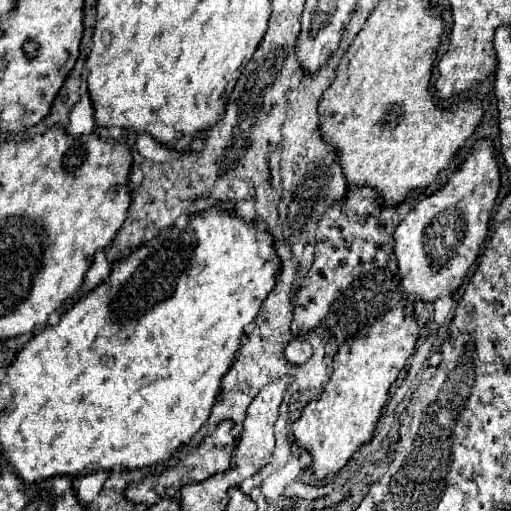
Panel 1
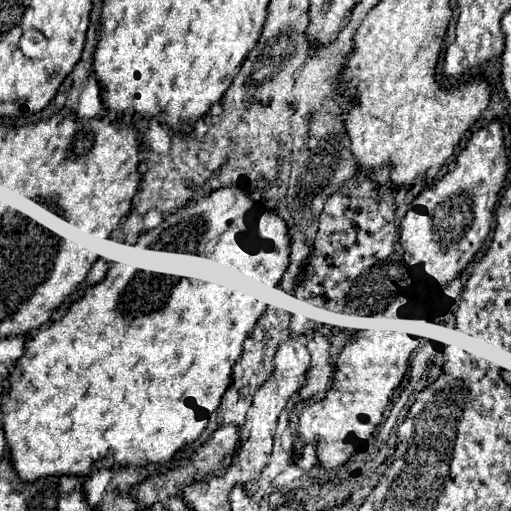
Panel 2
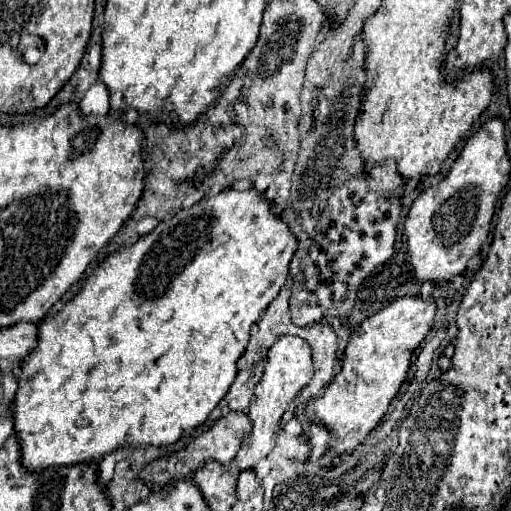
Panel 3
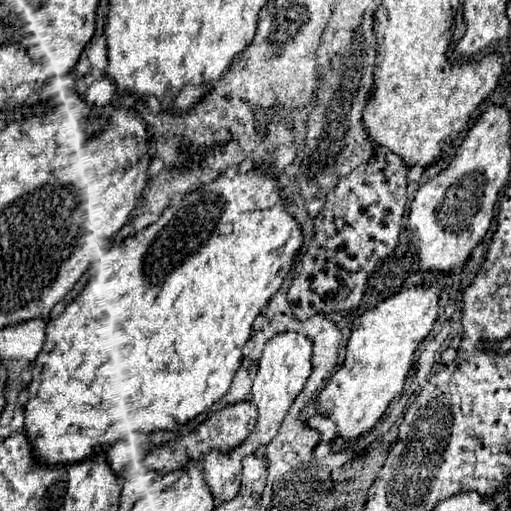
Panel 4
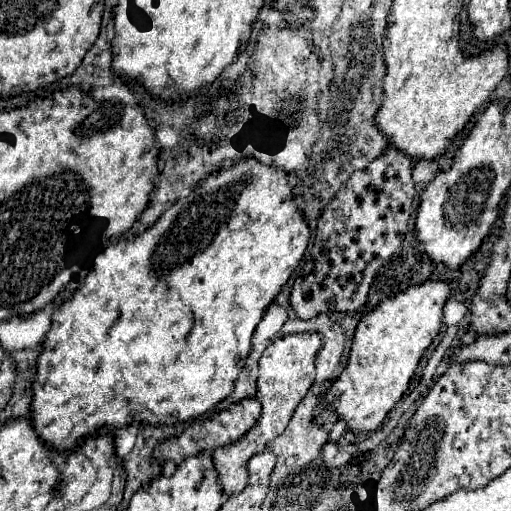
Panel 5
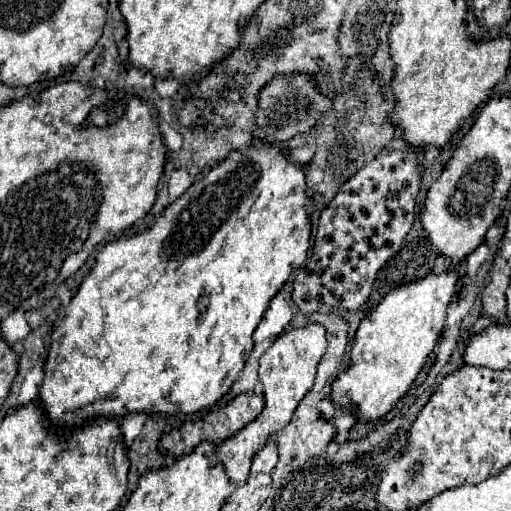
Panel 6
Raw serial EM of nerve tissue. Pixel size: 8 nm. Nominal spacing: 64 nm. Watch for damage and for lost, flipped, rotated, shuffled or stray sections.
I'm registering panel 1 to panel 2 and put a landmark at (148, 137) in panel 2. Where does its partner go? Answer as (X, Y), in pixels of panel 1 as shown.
(145, 144)

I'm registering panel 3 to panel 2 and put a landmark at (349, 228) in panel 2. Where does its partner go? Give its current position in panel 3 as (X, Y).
(347, 235)

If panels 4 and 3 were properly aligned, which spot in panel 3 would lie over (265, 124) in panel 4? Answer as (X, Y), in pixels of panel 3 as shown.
(266, 128)

